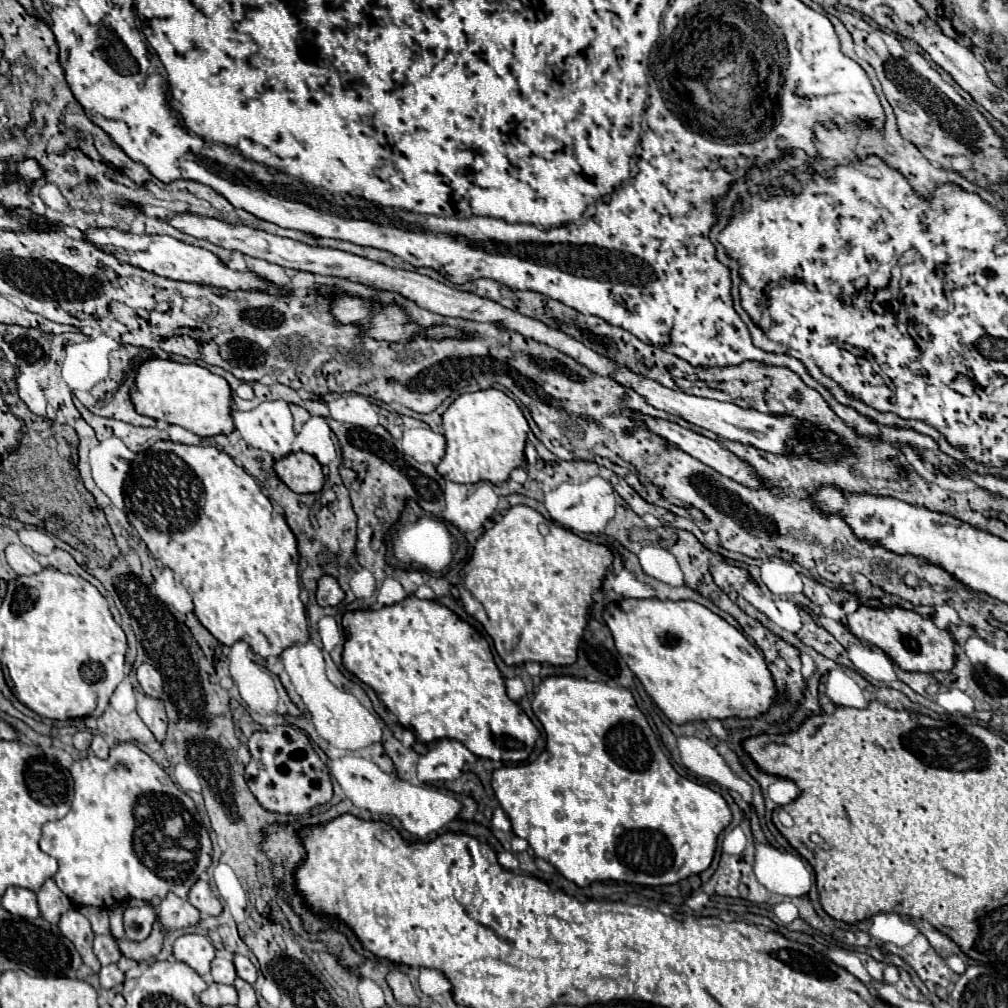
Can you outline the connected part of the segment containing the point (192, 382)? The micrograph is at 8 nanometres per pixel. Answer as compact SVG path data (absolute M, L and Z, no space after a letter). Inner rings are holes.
M152 358L140 364L136 388L130 392L130 396L138 414L182 426L202 438L230 434L234 430L230 384L222 376L212 374L198 364L178 364L172 360Z

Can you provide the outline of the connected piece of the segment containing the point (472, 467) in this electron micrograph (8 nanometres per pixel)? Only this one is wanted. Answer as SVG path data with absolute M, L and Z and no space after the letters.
M478 390L458 396L444 412L446 454L438 464L438 472L452 482L476 484L488 480L496 486L510 478L510 472L524 462L524 446L528 438L528 422L518 404L500 390Z

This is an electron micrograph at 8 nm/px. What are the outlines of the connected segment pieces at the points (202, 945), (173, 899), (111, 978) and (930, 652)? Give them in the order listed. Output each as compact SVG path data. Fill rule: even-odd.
M184 934L174 942L174 958L194 968L198 974L210 972L210 962L214 960L216 948L206 936Z
M172 892L160 902L158 916L160 916L166 930L178 930L178 928L194 926L200 920L200 912L188 900L182 900Z
M116 964L104 966L98 976L100 976L100 986L102 986L104 990L112 990L112 988L116 988L118 984L124 982L124 972L120 972Z
M860 606L854 614L848 616L848 628L850 632L868 644L878 646L884 650L892 662L896 662L906 672L950 672L956 662L954 652L954 638L946 632L936 628L936 624L930 618L924 618L912 610L904 608L888 608L888 610L876 610L868 606Z

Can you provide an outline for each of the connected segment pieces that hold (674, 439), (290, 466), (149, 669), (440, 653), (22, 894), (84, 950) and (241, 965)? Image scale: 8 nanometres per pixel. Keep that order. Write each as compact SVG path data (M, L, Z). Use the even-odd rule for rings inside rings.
M632 412L630 418L632 418L634 422L644 422L646 428L648 428L652 434L656 434L656 436L660 436L660 438L672 442L674 446L678 446L678 448L684 450L686 454L694 456L696 460L704 462L706 466L714 468L716 472L720 472L720 474L724 474L724 476L728 476L728 478L732 478L732 480L736 480L736 482L742 482L744 486L750 486L750 488L762 486L762 482L758 480L758 476L754 474L754 470L752 470L746 462L742 462L740 458L734 458L734 454L732 454L730 450L724 450L716 440L710 440L710 438L706 438L706 436L702 436L702 434L696 434L696 432L688 430L688 428L682 428L682 426L678 426L678 424L674 424L674 422L660 420L660 418L652 418L652 416L644 416L644 414L640 414L640 412Z
M294 452L274 464L278 478L298 494L316 494L324 486L320 462L306 452Z
M140 664L138 670L136 670L136 676L138 676L138 682L140 682L146 696L160 698L160 694L162 694L162 676L158 674L158 670L154 666Z
M408 596L394 606L380 610L346 612L342 618L346 632L344 666L358 680L368 684L404 728L410 728L424 744L436 740L458 740L474 756L502 762L524 762L534 750L540 732L524 710L506 696L500 670L494 664L488 642L452 610L434 600Z
M16 886L8 888L2 896L2 906L10 914L20 916L20 918L38 918L40 916L40 910L36 904L36 894L26 888L16 888Z
M68 910L68 912L62 914L62 918L58 922L58 928L76 946L76 950L80 952L84 964L98 972L100 970L100 962L98 962L98 958L92 952L94 932L90 928L90 920L86 916L82 916L78 910Z
M236 954L232 962L234 962L234 966L236 966L236 974L238 974L242 980L246 980L246 982L250 982L250 984L256 982L256 974L258 974L258 970L256 970L256 966L254 966L246 956Z

